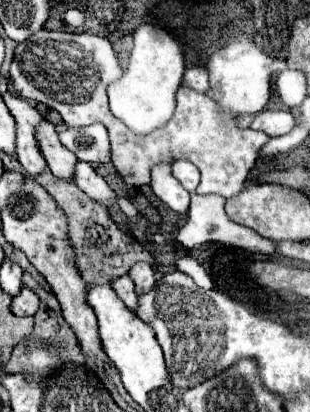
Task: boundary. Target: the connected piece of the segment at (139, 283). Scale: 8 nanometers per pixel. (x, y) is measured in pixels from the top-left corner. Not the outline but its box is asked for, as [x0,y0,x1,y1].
[128,262,156,294]

